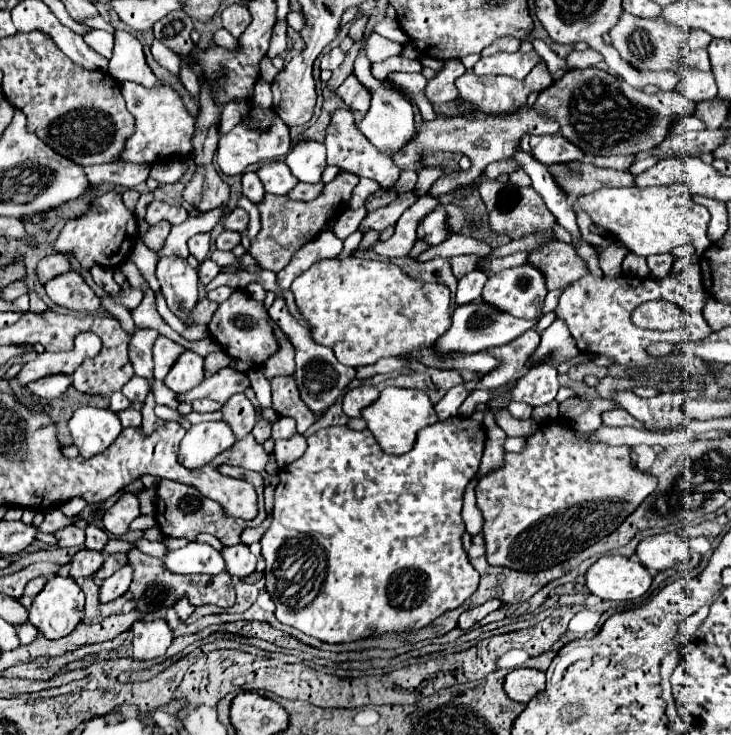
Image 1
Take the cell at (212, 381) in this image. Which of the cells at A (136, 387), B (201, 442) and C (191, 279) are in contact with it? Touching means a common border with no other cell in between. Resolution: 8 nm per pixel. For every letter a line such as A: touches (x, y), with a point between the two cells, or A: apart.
A: apart
B: apart
C: apart

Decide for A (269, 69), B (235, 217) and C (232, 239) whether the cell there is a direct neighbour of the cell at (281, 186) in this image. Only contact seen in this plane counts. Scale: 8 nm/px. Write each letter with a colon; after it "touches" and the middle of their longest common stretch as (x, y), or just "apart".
A: apart
B: apart
C: apart

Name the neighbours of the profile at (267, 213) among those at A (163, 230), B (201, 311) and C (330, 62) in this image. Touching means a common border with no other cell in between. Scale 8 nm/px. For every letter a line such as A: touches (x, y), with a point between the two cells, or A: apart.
A: apart
B: apart
C: apart

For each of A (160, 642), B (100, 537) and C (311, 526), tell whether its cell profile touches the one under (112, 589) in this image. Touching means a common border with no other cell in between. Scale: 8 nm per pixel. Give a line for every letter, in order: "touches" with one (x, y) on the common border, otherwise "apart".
A: apart
B: apart
C: apart

